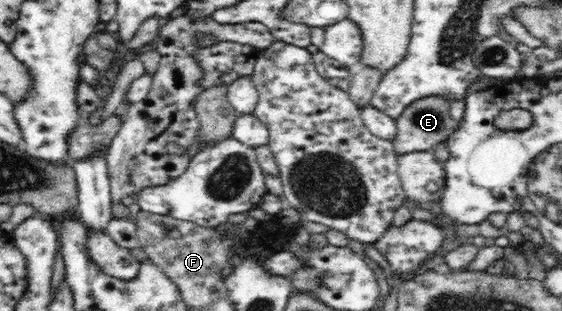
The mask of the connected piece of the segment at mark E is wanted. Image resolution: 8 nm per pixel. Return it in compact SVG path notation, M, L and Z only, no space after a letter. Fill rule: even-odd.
M443 94L430 95L412 101L404 113L395 119L397 125L397 135L392 139L396 154L406 155L414 152L432 151L436 145L446 141L452 132L459 128L460 122L450 117L450 104L453 99L445 97Z

